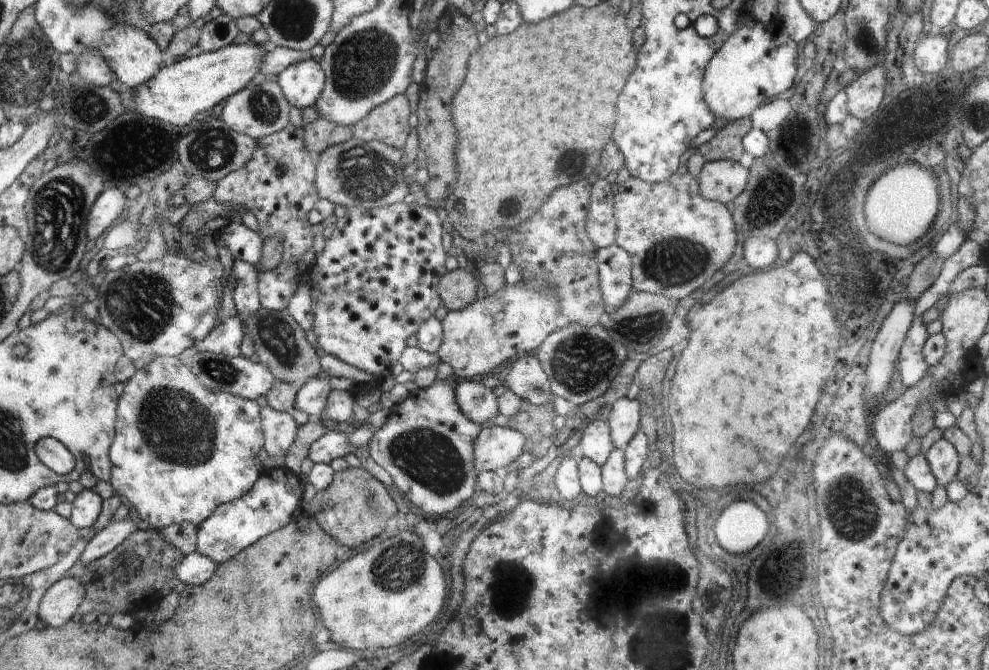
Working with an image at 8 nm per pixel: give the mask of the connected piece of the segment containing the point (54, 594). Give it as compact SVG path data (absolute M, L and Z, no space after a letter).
M64 576L44 593L39 604L39 618L50 626L62 626L76 614L84 597L85 586L80 578Z

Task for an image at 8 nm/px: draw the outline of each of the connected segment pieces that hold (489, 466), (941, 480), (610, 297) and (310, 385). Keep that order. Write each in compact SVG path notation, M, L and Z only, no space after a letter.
M488 426L475 438L473 465L476 472L501 472L524 452L525 436L516 429Z
M944 438L939 439L924 452L924 455L938 485L947 487L951 482L957 480L961 458L951 442Z
M614 244L597 249L595 260L605 308L608 311L617 309L633 290L630 255Z
M329 377L326 380L317 378L307 380L304 385L299 386L294 403L295 409L306 412L310 418L318 419L325 411L331 390Z

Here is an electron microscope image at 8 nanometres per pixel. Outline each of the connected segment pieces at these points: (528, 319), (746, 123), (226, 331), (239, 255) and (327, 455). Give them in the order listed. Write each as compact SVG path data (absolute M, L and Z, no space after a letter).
M523 279L514 286L504 286L498 292L489 293L483 300L470 303L461 311L448 311L441 322L443 339L436 355L440 362L450 364L458 378L474 378L492 372L506 360L516 358L517 352L532 352L537 350L544 339L556 328L560 328L562 321L558 320L557 298L547 287L540 291L525 286Z
M751 117L730 121L729 123L726 123L722 129L717 129L716 135L708 142L701 145L698 148L698 152L702 154L706 161L733 160L736 162L740 160L740 157L745 152L741 140L744 138L745 134L750 132L750 129Z
M231 317L220 324L204 341L196 344L199 351L210 351L227 357L240 357L244 338L243 328L238 317Z
M233 222L218 230L221 234L221 242L226 250L233 256L234 261L240 259L248 264L256 266L260 260L262 238L256 231L246 227L244 223Z
M334 430L326 431L309 448L308 458L313 463L326 463L348 456L355 452L357 446L352 445L348 437L350 434L337 432Z

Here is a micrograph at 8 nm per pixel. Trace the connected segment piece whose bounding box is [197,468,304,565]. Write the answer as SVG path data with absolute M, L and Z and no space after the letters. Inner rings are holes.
M286 468L272 469L266 474L262 474L262 482L258 482L258 486L254 486L254 490L250 489L250 494L237 498L238 502L230 501L224 505L218 506L216 510L200 525L197 529L197 551L208 558L211 558L218 565L221 562L232 560L241 550L253 545L254 542L260 541L262 537L273 533L278 529L284 528L289 522L292 522L292 514L298 508L300 500L302 500L302 485L298 484L298 478L290 478ZM290 480L294 480L296 488L288 488Z

